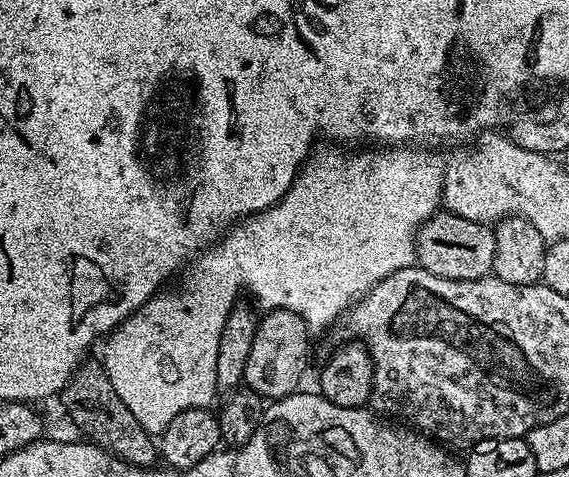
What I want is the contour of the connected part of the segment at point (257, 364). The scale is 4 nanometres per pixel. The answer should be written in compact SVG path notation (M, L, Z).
M294 311L262 314L247 359L244 386L266 401L276 401L293 394L302 386L301 378L309 367L309 338L309 326Z

